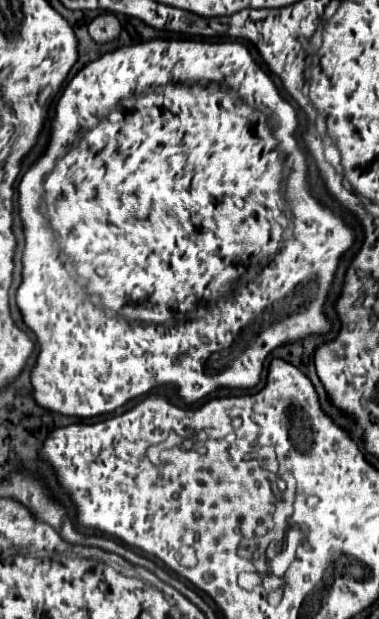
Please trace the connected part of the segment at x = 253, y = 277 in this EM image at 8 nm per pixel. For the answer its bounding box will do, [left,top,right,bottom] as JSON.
[17,39,355,419]

